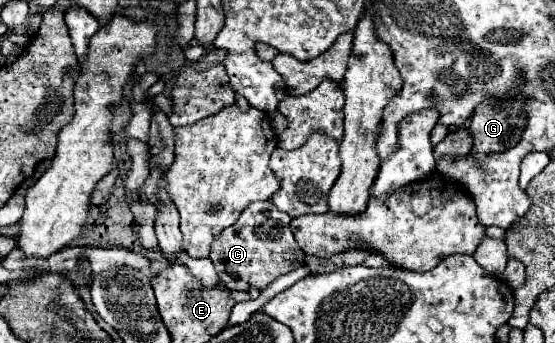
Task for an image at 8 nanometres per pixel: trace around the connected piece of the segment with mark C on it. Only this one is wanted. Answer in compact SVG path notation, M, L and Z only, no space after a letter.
M265 200L263 206L247 206L239 220L231 228L225 228L223 236L219 236L211 248L209 258L213 260L221 282L231 290L263 290L279 276L303 266L305 252L299 248L289 222L291 216L277 210L271 200Z

